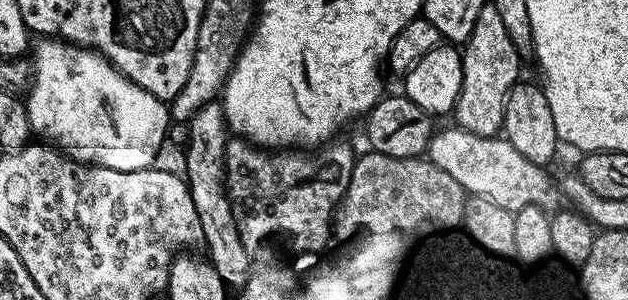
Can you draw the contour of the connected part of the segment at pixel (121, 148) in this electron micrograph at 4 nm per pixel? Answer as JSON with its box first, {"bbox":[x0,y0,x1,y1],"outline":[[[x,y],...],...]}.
{"bbox":[25,38,168,172],"outline":[[[59,38],[38,42],[33,87],[25,96],[32,133],[84,164],[122,172],[152,167],[167,136],[168,105],[141,90],[92,49]]]}

